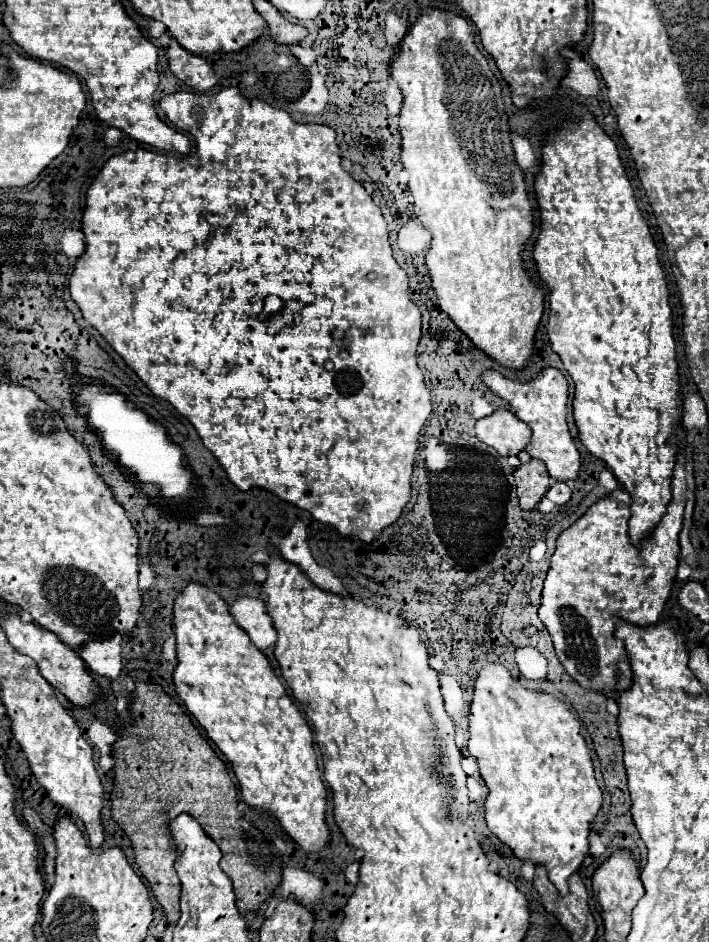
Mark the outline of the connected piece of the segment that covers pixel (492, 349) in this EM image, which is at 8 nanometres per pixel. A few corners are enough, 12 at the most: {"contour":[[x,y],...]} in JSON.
{"contour":[[424,10],[390,68],[438,304],[504,368],[544,290],[494,72]]}

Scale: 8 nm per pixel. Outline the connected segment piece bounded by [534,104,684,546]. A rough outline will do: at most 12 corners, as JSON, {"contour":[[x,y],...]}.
{"contour":[[548,134],[534,260],[580,442],[672,500],[668,286],[616,144]]}

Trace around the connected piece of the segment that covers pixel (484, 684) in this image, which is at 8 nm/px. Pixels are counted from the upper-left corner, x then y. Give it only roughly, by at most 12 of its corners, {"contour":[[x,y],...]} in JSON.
{"contour":[[502,664],[470,754],[488,828],[560,896],[602,806],[582,724]]}

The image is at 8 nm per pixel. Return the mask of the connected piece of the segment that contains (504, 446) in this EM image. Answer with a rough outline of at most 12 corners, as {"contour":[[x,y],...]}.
{"contour":[[510,410],[476,422],[480,442],[500,456],[530,444],[530,426]]}

